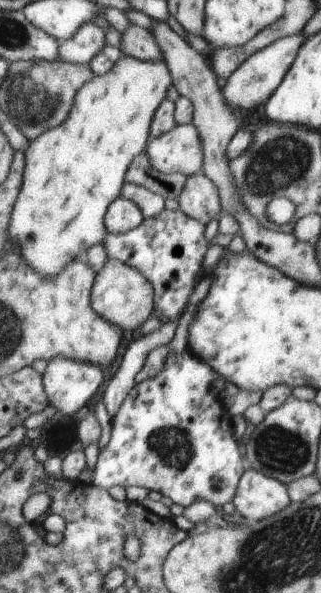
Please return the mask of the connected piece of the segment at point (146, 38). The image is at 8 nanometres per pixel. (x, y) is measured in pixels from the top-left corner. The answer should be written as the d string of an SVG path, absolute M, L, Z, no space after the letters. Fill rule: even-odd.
M133 22L121 34L120 42L123 55L145 61L164 59L151 31Z

